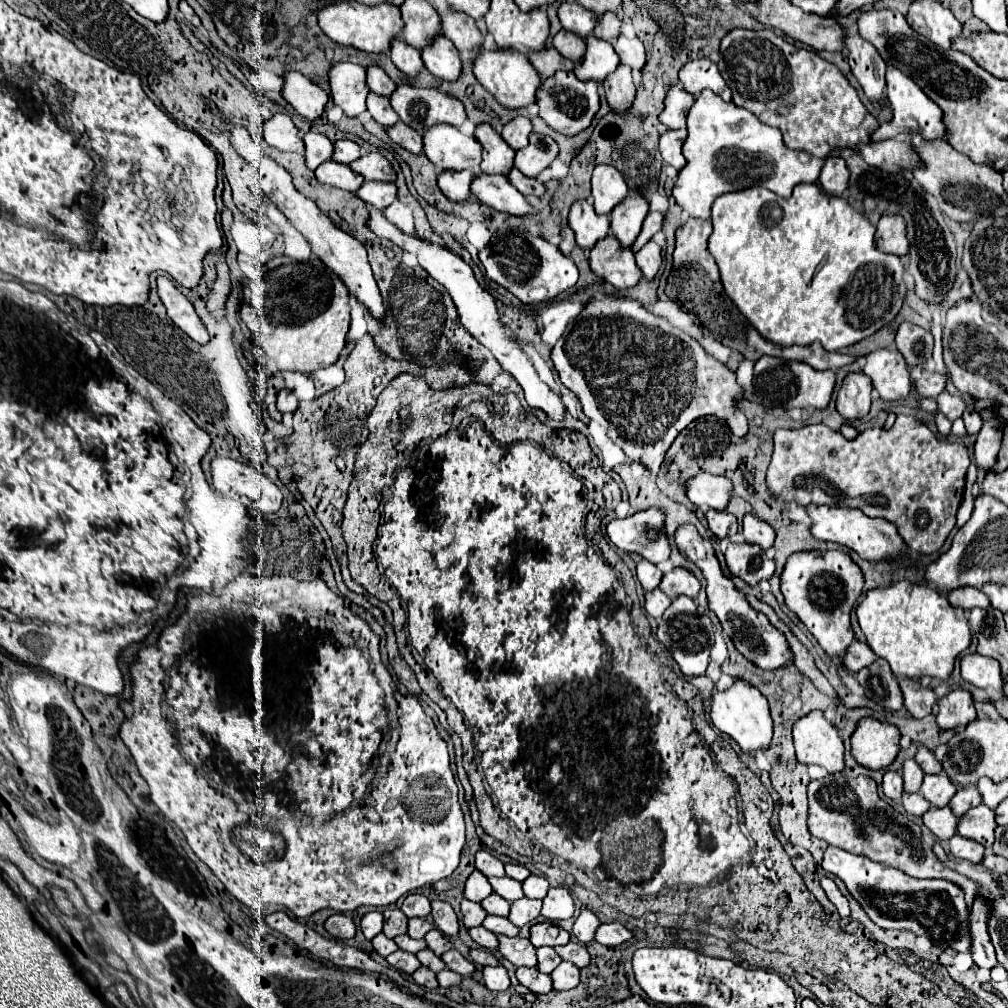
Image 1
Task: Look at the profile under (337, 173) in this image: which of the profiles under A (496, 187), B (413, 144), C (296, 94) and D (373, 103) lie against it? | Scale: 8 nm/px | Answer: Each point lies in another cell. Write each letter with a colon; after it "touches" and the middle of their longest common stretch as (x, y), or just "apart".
A: apart
B: apart
C: apart
D: apart

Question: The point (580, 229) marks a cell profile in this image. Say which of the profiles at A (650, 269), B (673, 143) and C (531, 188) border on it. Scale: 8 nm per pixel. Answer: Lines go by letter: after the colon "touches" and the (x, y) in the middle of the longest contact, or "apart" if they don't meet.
A: apart
B: apart
C: apart

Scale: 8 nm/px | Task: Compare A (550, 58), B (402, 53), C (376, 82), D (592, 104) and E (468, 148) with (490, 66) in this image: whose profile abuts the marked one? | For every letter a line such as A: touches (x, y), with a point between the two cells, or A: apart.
A: touches (533, 67)
B: apart
C: apart
D: touches (536, 92)
E: apart

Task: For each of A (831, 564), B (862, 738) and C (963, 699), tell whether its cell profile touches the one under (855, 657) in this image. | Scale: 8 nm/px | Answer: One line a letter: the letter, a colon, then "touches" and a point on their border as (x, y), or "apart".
A: touches (846, 652)
B: apart
C: apart

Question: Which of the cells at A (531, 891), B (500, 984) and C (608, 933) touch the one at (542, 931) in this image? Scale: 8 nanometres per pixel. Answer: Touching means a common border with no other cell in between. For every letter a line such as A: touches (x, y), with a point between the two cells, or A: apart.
A: apart
B: apart
C: apart

